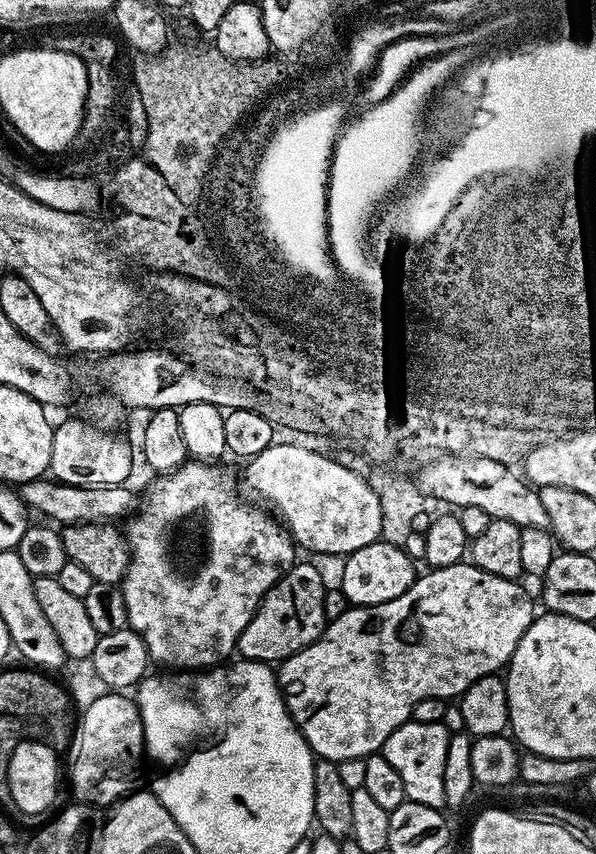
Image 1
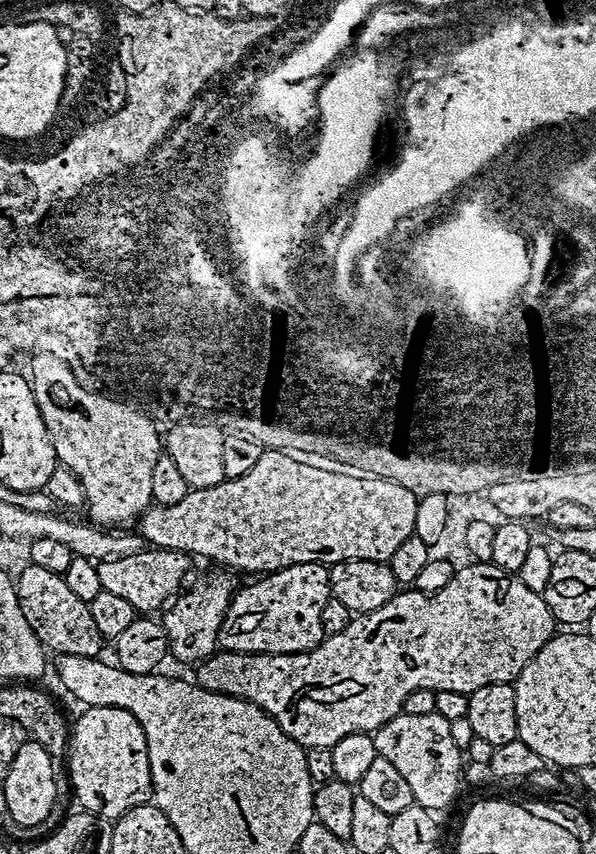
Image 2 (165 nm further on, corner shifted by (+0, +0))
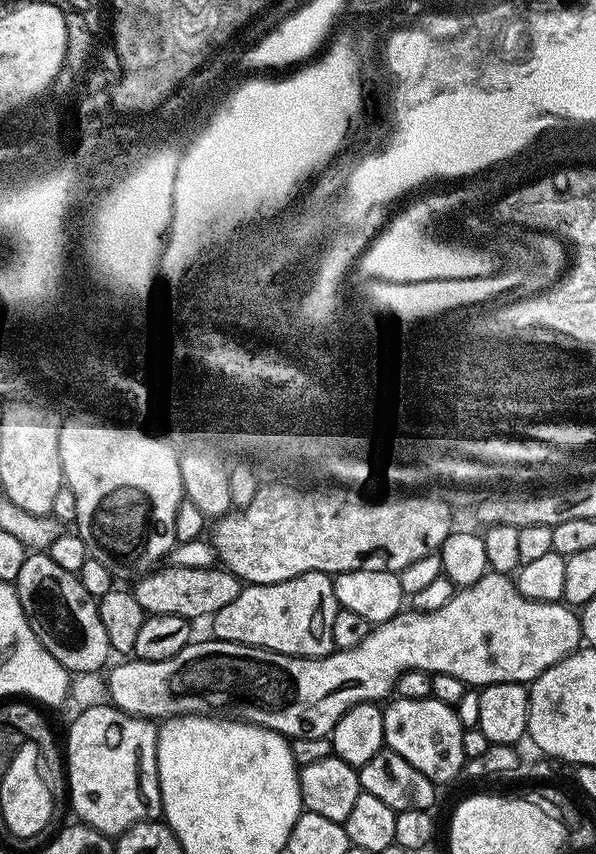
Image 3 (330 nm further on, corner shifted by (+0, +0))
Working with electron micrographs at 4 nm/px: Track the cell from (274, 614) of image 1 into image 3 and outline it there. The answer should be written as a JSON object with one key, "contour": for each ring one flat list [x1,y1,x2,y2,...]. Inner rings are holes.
{"contour":[[307,572,286,582,241,587,238,598,211,617,211,635,287,656,327,656,334,648,332,631,338,611,332,582,327,572]]}

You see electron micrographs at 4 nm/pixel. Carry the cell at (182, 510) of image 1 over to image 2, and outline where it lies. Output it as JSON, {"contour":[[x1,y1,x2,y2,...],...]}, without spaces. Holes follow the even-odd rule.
{"contour":[[216,571,220,572,212,572,209,576,202,577,192,589,189,587,183,594,177,595,163,613,165,616,162,616,162,623,168,631,168,651,173,661,181,660,182,663,192,666,207,660,217,651,220,627,228,612,228,603,232,601,234,587,232,588,232,580,228,577,231,575,227,571]]}

